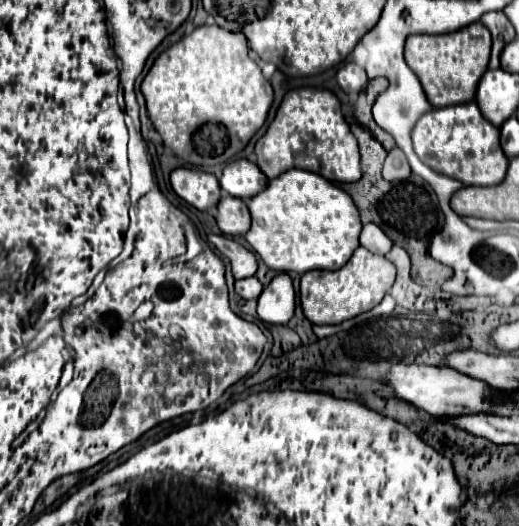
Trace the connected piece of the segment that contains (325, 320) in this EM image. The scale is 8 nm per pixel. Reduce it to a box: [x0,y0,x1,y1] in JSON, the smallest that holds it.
[301,247,395,325]

